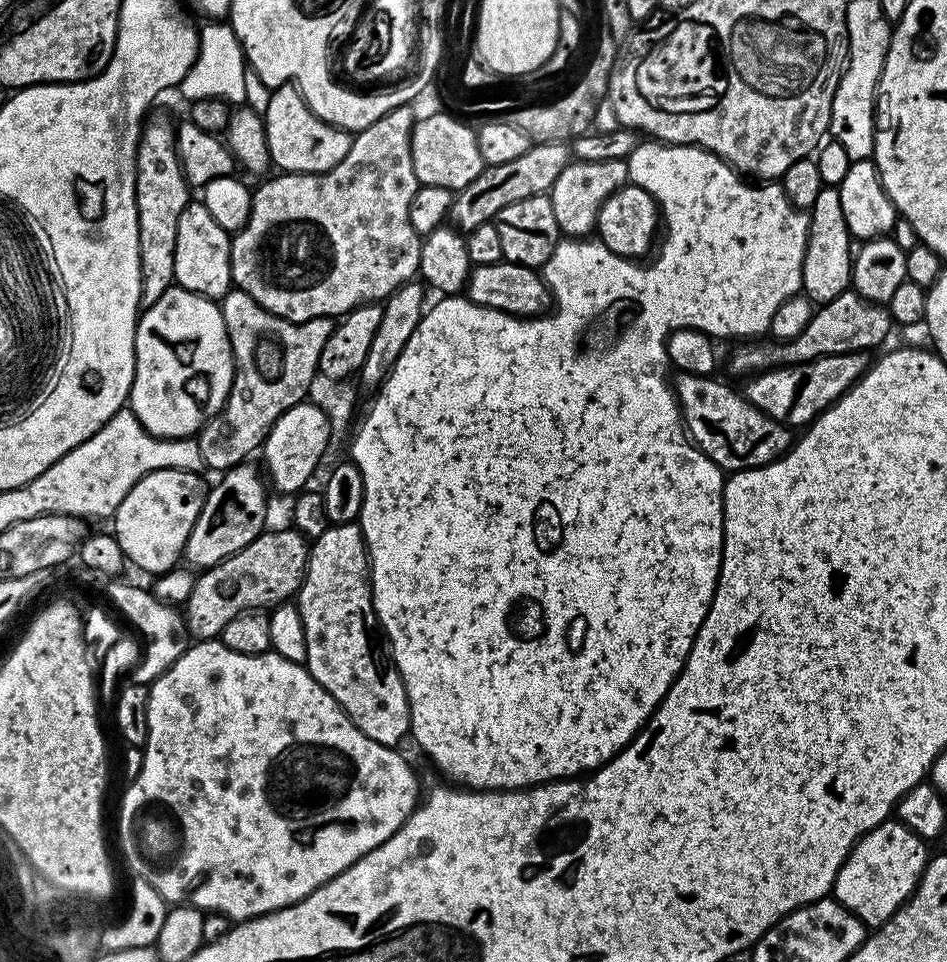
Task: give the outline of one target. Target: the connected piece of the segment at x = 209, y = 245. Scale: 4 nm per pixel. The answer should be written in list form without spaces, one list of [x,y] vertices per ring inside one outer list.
[[[189,202],[180,209],[174,246],[174,280],[179,287],[201,292],[209,298],[222,298],[233,287],[230,234],[214,222],[214,214],[206,210],[203,202]]]

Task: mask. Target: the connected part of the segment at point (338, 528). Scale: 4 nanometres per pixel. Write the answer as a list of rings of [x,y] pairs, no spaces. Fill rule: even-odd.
[[[359,523],[332,524],[311,541],[308,567],[298,593],[298,607],[304,627],[302,652],[303,655],[308,655],[308,672],[335,698],[337,704],[348,713],[348,719],[361,732],[365,732],[370,739],[382,746],[396,748],[399,740],[409,735],[412,715],[408,713],[408,695],[400,673],[392,666],[384,668],[379,654],[376,653],[378,621],[376,611],[372,609],[368,547],[364,545],[364,535],[360,533]]]

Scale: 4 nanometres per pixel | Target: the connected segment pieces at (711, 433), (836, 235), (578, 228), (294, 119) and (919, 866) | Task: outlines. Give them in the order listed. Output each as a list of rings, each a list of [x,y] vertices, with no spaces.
[[[689,372],[675,373],[674,391],[691,443],[728,474],[769,464],[784,455],[794,443],[793,429],[779,424],[744,399],[737,389],[735,392],[730,385],[716,379]]]
[[[834,186],[821,188],[810,209],[810,228],[803,260],[803,295],[815,305],[828,304],[851,285],[852,233],[848,229],[839,189]]]
[[[573,159],[554,182],[550,195],[554,206],[554,218],[558,218],[561,233],[568,238],[584,238],[597,227],[596,219],[604,200],[612,192],[629,183],[627,160],[610,162],[586,162]]]
[[[289,82],[280,88],[271,89],[267,93],[268,105],[262,109],[265,138],[269,146],[271,163],[284,174],[305,172],[316,174],[328,172],[346,154],[350,154],[353,133],[334,124],[327,124],[320,116],[315,116],[310,106],[302,98],[295,84]]]
[[[889,818],[883,824],[870,830],[852,848],[852,853],[838,870],[836,881],[832,887],[834,899],[846,910],[850,910],[866,926],[885,924],[899,908],[911,898],[916,887],[920,885],[920,875],[928,867],[930,859],[929,845],[918,834],[914,834],[899,819]]]

